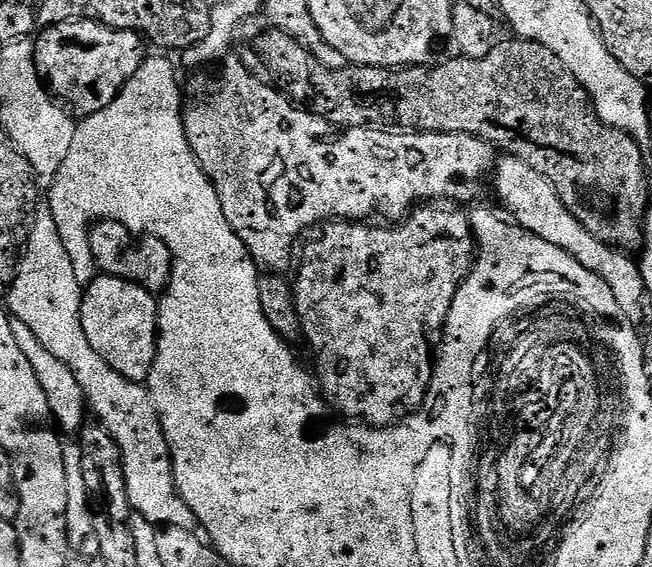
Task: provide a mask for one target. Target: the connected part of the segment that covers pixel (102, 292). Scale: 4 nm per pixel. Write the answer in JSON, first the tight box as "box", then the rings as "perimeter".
{"box":[81,276,158,368],"perimeter":[[[100,276],[92,285],[87,285],[81,319],[98,352],[113,361],[125,360],[128,364],[137,364],[138,367],[144,368],[158,356],[158,300],[140,285],[143,283],[133,282],[128,278],[120,279],[124,280],[111,280],[108,276]]]}

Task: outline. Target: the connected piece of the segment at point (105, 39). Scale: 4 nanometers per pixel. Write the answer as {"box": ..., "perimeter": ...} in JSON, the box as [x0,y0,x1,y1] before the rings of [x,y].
{"box":[38,20,137,117],"perimeter":[[[67,20],[65,24],[58,24],[44,29],[41,33],[42,46],[38,48],[38,62],[42,67],[43,73],[51,82],[52,79],[55,93],[75,111],[80,111],[81,117],[93,116],[98,110],[110,106],[114,102],[117,94],[124,89],[128,79],[136,73],[137,65],[120,64],[123,60],[128,60],[136,52],[137,33],[121,32],[117,29],[108,27],[107,24],[99,20]]]}

